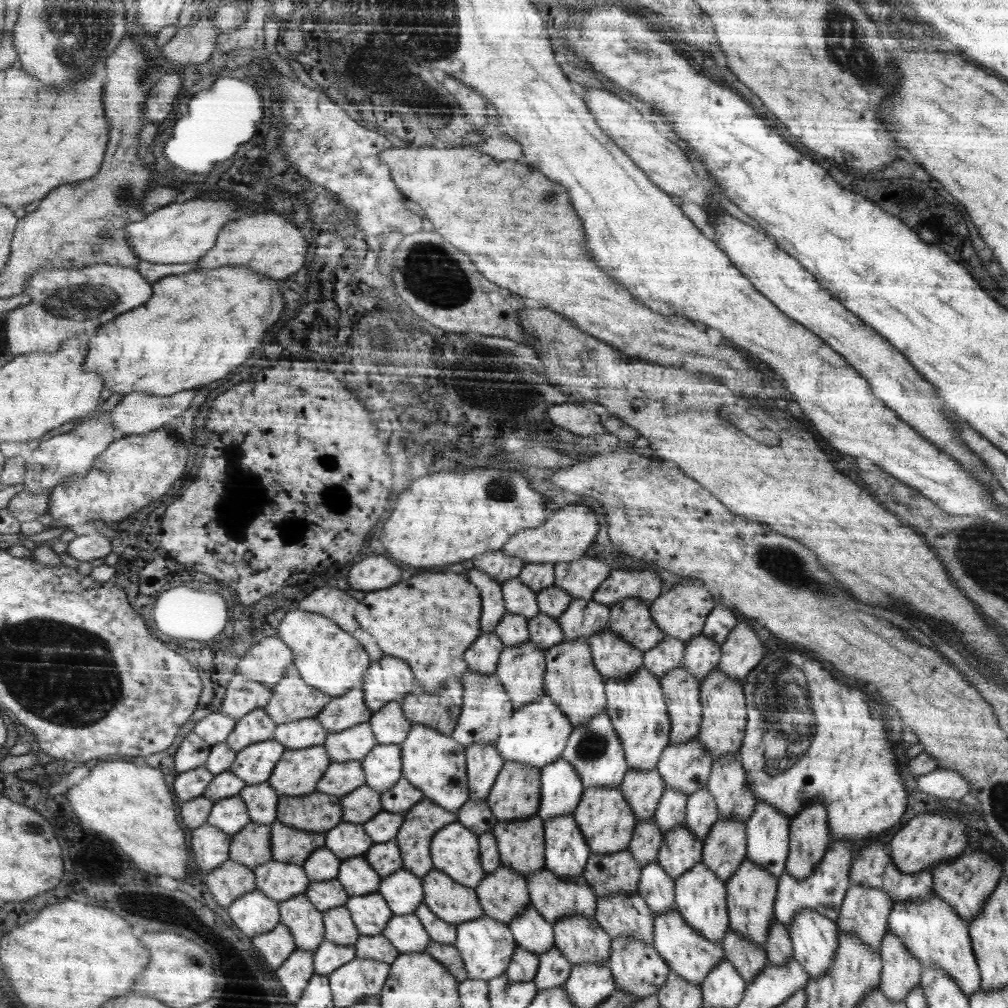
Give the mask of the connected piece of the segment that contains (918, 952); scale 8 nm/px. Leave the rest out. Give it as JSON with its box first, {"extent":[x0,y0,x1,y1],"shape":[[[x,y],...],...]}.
{"extent":[888,892,981,997],"shape":[[[934,892],[928,896],[928,900],[922,902],[893,904],[888,917],[888,928],[906,944],[906,950],[914,958],[918,958],[918,962],[921,962],[924,968],[934,964],[936,968],[944,970],[950,978],[954,978],[954,982],[961,987],[967,997],[980,989],[981,976],[964,919]]]}

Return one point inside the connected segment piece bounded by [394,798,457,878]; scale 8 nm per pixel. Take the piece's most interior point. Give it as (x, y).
(420, 824)

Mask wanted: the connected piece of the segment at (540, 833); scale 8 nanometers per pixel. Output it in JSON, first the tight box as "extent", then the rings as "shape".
{"extent":[491,814,545,878],"shape":[[[538,814],[524,821],[498,821],[497,826],[491,832],[498,844],[501,864],[516,870],[518,874],[522,874],[526,878],[544,868],[545,828]]]}

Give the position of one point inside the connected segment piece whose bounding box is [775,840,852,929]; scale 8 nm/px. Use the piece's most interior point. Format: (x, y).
(824, 891)

